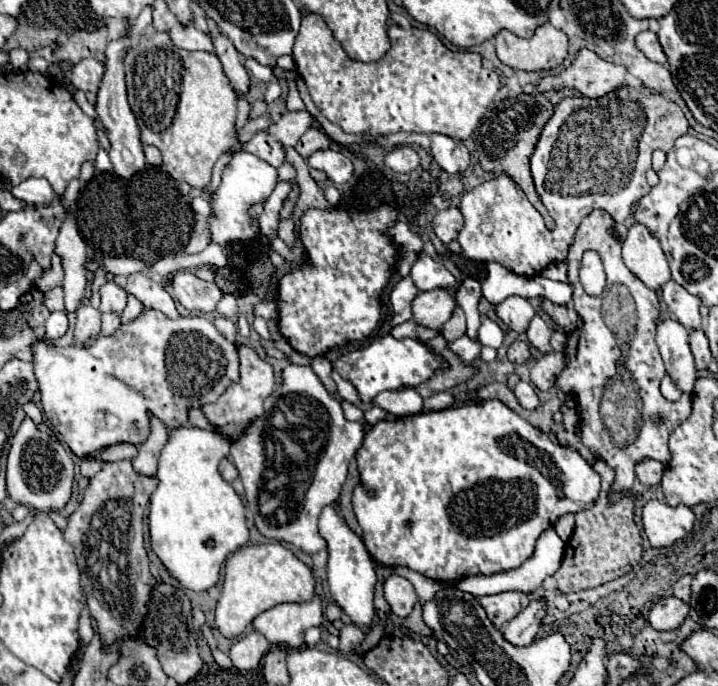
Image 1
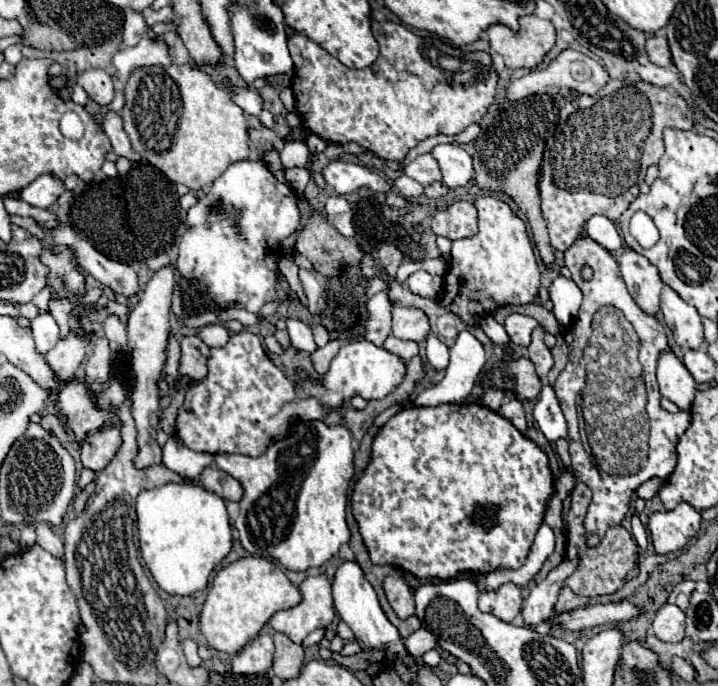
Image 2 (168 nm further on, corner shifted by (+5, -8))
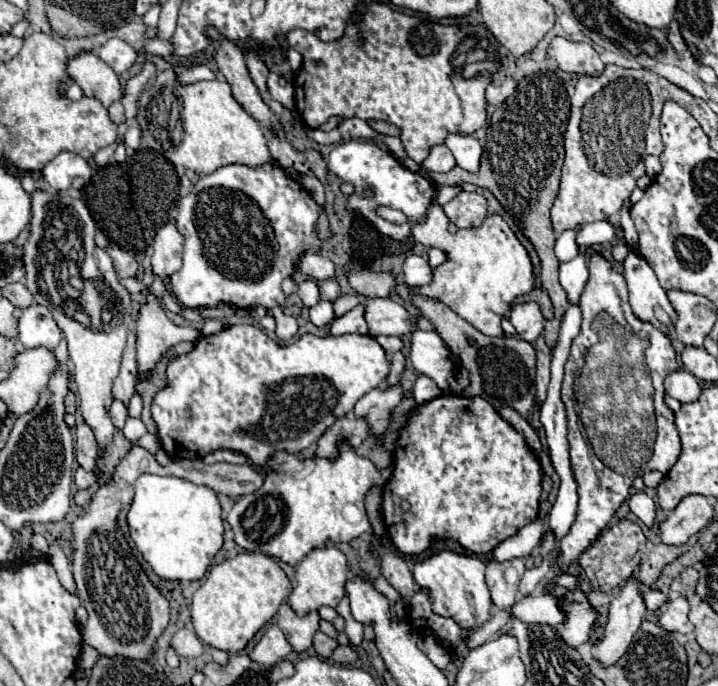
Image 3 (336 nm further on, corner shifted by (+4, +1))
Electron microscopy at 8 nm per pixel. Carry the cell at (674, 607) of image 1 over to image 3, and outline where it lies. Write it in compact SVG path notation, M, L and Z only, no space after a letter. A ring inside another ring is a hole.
M677 596L667 602L665 612L659 616L659 624L667 632L679 632L679 634L693 632L693 624L689 622L687 612L689 612L689 602L683 596Z

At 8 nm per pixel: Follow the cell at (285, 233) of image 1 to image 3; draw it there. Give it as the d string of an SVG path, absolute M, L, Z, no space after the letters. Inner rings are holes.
M305 254L297 264L297 272L303 272L315 280L327 280L335 278L335 264L321 254Z

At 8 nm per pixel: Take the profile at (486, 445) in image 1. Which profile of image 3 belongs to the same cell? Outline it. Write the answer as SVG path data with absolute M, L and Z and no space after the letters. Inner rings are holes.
M441 396L435 398L423 406L419 406L407 426L399 432L399 440L395 444L395 462L393 462L393 476L389 478L387 486L383 488L383 520L385 526L391 534L393 544L407 556L411 554L421 554L429 548L433 538L451 538L455 542L459 542L465 550L473 552L473 554L489 554L499 542L515 536L515 532L519 528L523 528L529 520L537 518L537 510L539 510L539 494L541 494L541 466L537 462L537 458L531 454L531 450L525 444L525 438L509 424L505 422L491 404L487 404L487 400L475 396L475 398L465 398L465 396Z

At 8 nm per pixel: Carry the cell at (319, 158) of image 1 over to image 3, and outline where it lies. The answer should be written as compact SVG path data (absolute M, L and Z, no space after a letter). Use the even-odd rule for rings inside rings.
M349 140L343 144L337 144L327 160L329 172L339 176L343 182L351 182L355 186L355 192L347 198L347 210L355 216L367 218L383 236L389 236L397 242L403 242L405 238L411 236L411 228L415 224L423 224L423 216L427 216L427 208L435 200L437 186L429 178L425 178L419 172L413 172L405 168L387 148L375 144L375 142L363 142L363 140ZM365 190L371 190L373 194L367 198ZM377 206L389 206L395 210L401 210L409 222L407 224L391 224L375 214Z

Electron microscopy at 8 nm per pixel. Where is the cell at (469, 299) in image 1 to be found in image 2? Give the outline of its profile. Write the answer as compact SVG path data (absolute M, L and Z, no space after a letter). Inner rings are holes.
M464 329L458 335L454 347L450 349L450 365L446 377L432 389L420 393L414 405L436 407L444 403L462 403L470 395L484 367L486 367L484 345Z

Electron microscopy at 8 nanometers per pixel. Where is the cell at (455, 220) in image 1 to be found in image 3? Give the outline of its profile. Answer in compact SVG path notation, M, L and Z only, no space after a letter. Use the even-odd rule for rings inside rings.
M461 192L451 202L447 202L443 210L459 228L479 226L487 216L487 200L483 194L477 192Z

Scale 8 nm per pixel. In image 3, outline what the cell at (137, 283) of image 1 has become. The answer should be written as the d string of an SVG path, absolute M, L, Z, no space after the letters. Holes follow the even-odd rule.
M115 244L107 248L107 254L113 258L113 264L115 264L115 270L117 270L119 278L131 278L131 276L137 274L139 264L137 264L137 260L133 258L133 254L121 250L121 248L115 246Z

